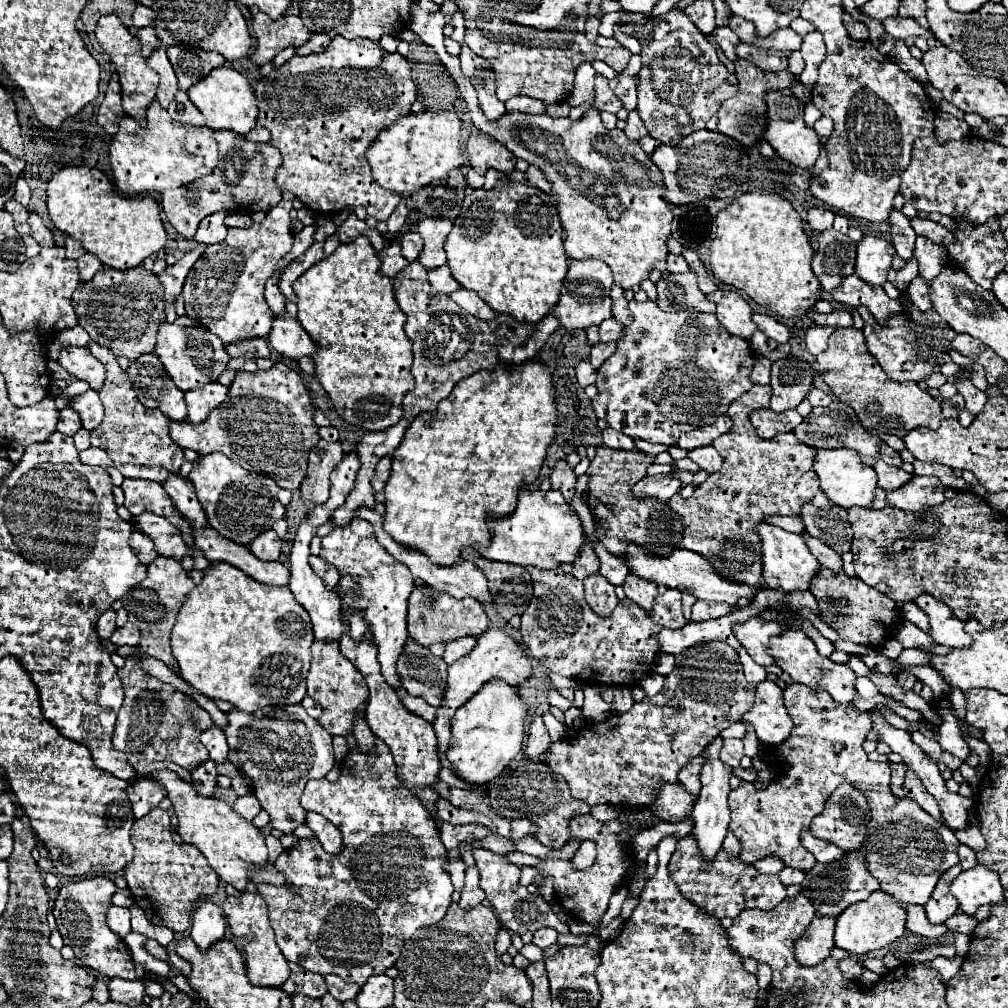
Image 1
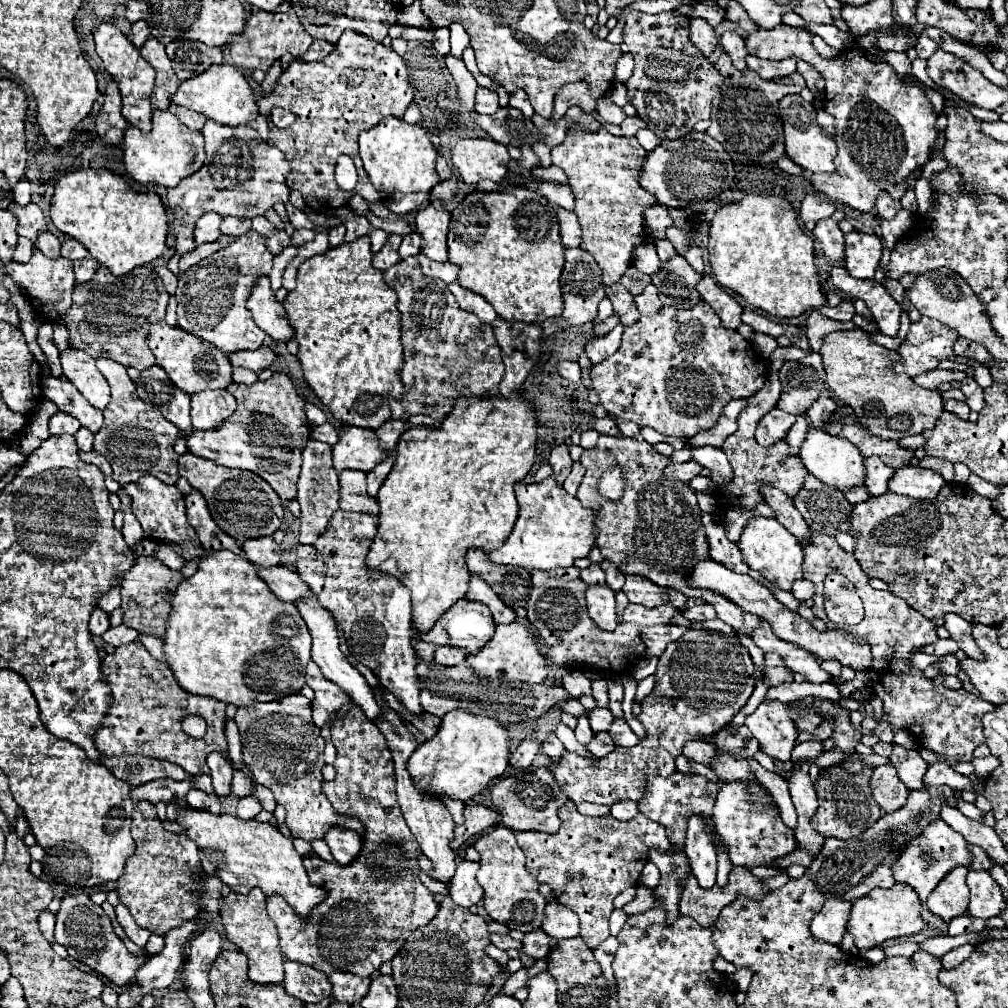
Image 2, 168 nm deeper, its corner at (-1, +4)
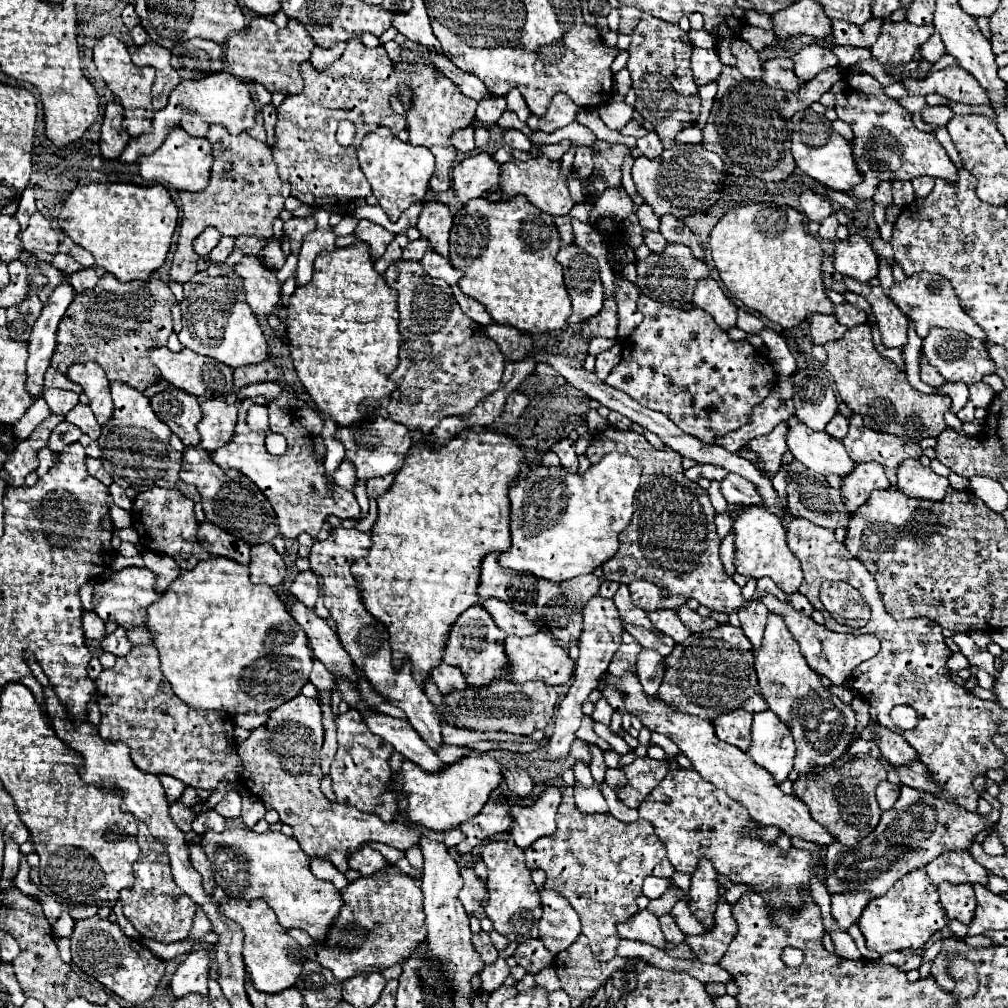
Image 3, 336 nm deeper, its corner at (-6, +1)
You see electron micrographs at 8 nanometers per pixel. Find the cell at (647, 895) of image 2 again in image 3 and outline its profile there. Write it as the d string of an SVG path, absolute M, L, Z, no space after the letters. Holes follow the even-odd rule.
M670 887L662 897L652 899L652 901L648 903L648 911L652 911L656 917L660 917L660 915L664 915L664 913L670 913L672 907L674 907L674 903L676 903L678 899L684 899L682 891Z

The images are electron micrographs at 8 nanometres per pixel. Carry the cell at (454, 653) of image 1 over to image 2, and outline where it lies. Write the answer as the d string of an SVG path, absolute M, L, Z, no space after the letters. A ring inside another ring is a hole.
M437 646L435 650L435 664L441 664L441 666L457 666L461 664L465 658L465 650L461 648L451 648L451 646Z

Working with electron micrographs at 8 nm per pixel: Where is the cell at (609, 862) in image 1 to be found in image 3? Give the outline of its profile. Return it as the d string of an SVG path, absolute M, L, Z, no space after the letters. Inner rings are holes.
M564 795L556 823L556 835L540 837L526 847L526 865L530 871L542 869L546 873L544 889L556 889L568 899L580 915L582 933L588 937L594 957L598 961L610 961L620 941L616 923L638 911L634 899L642 893L644 877L658 875L670 879L676 869L670 865L666 847L654 833L654 827L644 819L622 823L610 813L582 815L574 805L574 797Z

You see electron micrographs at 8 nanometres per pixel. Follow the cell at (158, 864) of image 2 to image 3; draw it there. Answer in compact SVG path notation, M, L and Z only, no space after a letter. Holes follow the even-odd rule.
M138 821L138 845L140 845L140 857L134 863L134 877L136 883L132 889L120 891L120 901L124 905L126 919L138 929L138 933L146 939L162 941L162 943L174 943L182 941L192 925L196 903L178 889L178 885L172 879L170 873L170 857L166 853L166 847L162 841L150 835L144 821Z

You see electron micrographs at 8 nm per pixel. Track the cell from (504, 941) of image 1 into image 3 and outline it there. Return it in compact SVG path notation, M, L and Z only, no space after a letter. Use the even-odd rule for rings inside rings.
M498 957L492 965L486 965L482 969L482 973L480 973L480 977L482 977L482 989L488 991L488 993L494 991L494 989L498 989L508 975L510 975L508 963L502 957Z

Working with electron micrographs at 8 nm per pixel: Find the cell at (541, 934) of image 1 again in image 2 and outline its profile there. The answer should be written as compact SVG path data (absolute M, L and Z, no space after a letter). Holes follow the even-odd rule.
M541 928L525 934L521 944L523 944L521 952L535 958L535 960L543 960L549 954L549 936Z

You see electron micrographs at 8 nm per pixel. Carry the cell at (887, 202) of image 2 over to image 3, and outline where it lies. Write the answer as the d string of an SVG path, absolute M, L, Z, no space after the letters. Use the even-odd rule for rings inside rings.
M884 181L882 185L878 185L878 191L874 193L874 203L878 203L878 205L882 205L884 209L888 209L888 207L892 207L894 205L894 201L892 201L892 183L888 183L888 181Z

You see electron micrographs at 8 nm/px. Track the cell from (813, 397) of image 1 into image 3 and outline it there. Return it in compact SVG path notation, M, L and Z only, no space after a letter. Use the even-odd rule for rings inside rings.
M836 413L832 421L826 425L826 433L836 439L844 439L844 435L848 433L848 419L842 413Z

